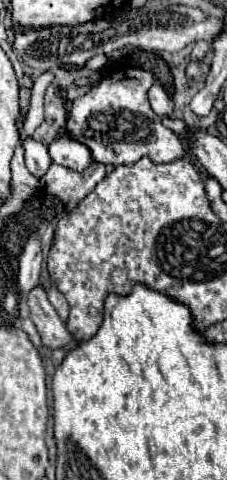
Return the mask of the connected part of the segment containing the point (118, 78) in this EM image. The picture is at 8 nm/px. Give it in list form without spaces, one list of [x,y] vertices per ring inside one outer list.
[[[127,67],[104,76],[97,86],[73,100],[67,118],[69,132],[89,146],[97,162],[113,166],[133,164],[141,156],[149,156],[155,164],[183,158],[185,148],[179,136],[161,124],[149,106],[149,98],[145,98],[151,84],[153,74],[143,68]]]

